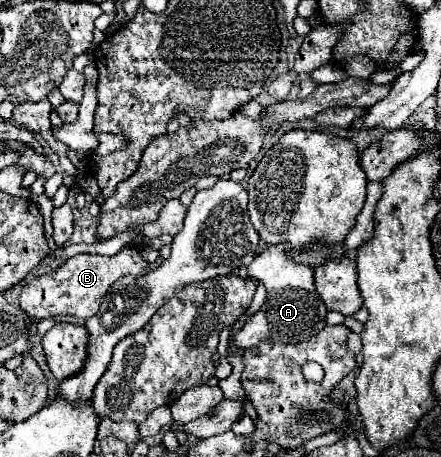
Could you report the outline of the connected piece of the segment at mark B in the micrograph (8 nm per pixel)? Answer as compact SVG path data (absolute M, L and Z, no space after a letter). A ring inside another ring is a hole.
M124 247L120 253L106 257L94 253L80 253L70 257L64 265L46 273L42 277L32 279L22 287L20 293L20 307L26 315L44 319L56 315L72 315L78 319L88 319L98 313L98 307L108 291L108 287L124 277L124 275L142 275L146 271L146 261L140 257L140 251L134 247Z

